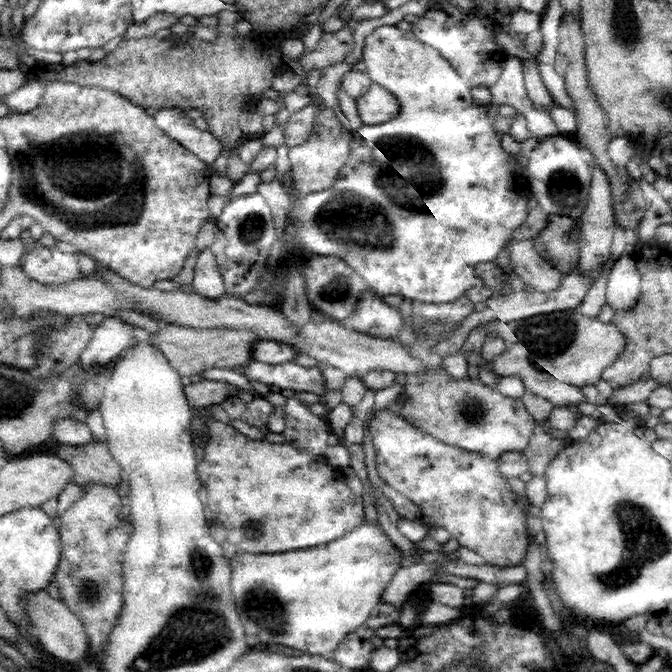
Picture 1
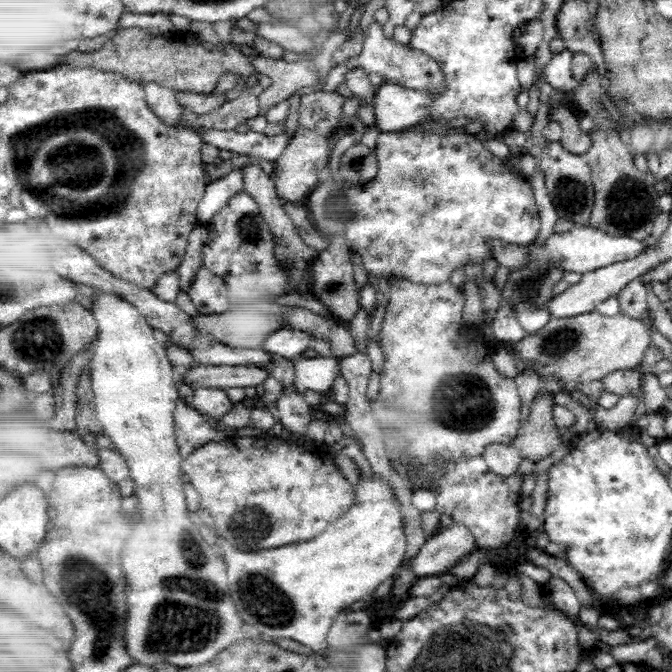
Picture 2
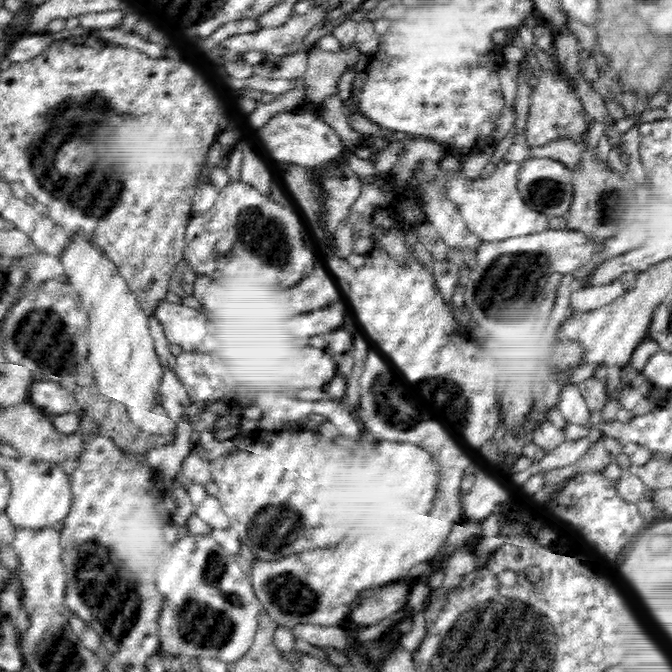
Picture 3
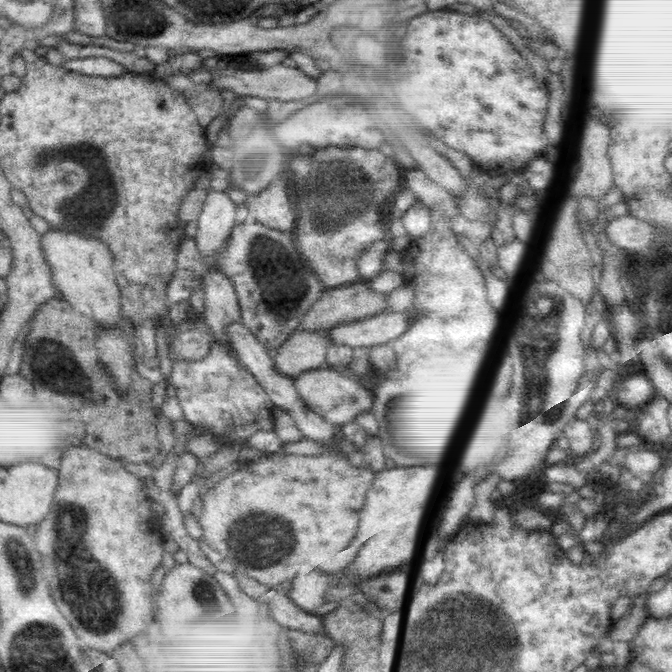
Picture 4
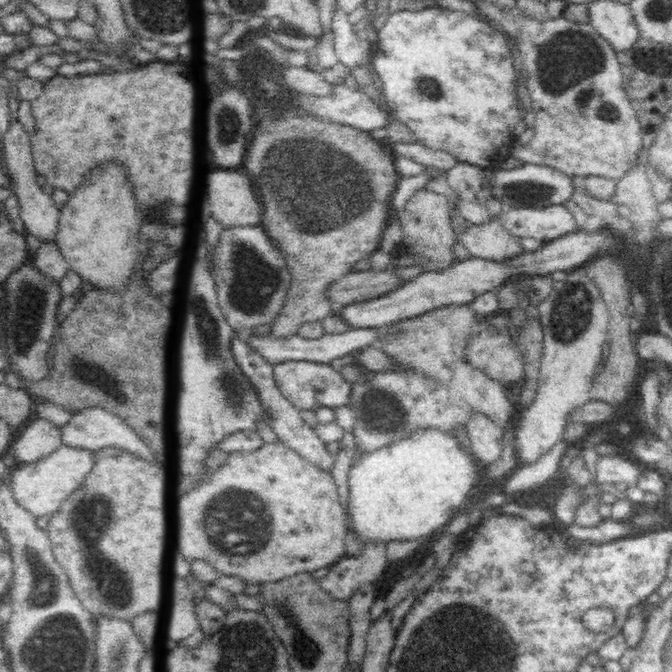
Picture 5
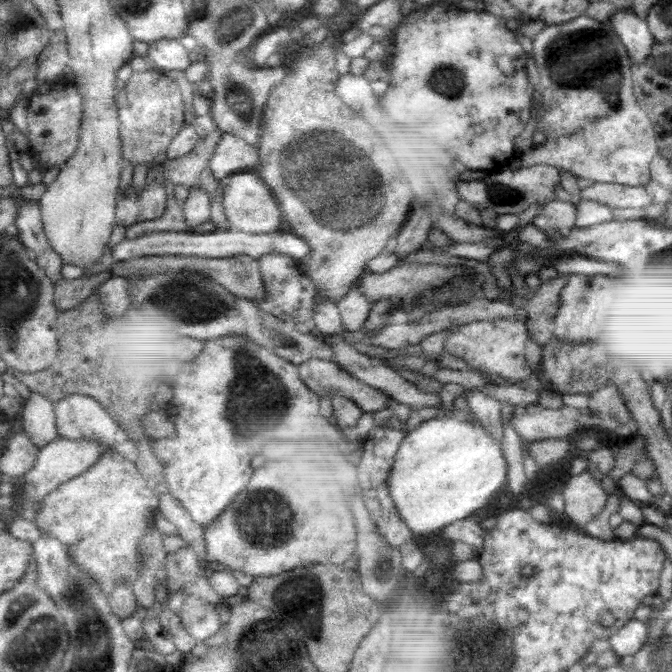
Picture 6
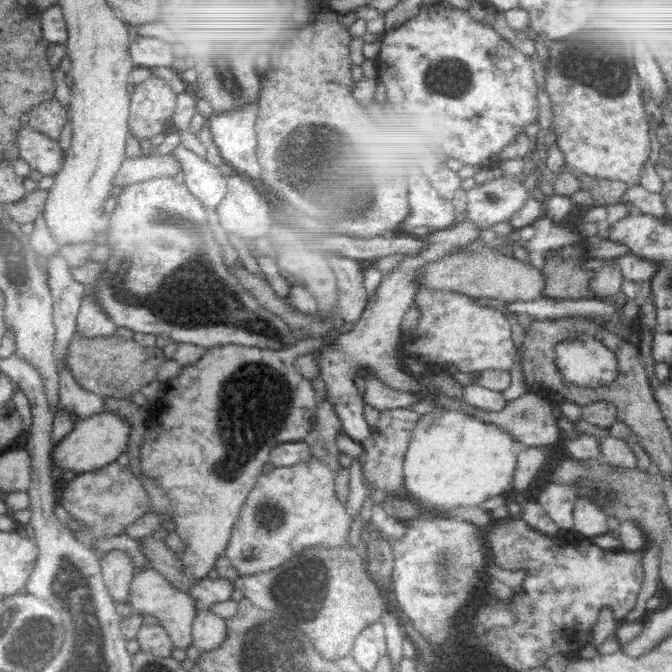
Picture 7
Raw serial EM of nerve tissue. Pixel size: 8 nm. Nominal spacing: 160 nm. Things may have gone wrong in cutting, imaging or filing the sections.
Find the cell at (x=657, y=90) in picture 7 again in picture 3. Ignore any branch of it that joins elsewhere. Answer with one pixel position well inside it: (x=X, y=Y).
(x=579, y=0)

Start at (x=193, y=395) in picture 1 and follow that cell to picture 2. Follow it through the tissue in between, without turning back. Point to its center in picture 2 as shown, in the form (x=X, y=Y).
(x=218, y=377)

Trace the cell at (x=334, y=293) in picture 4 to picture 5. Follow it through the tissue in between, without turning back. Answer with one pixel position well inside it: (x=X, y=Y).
(x=359, y=286)

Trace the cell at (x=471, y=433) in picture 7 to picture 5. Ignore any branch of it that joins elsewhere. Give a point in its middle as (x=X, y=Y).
(x=408, y=492)

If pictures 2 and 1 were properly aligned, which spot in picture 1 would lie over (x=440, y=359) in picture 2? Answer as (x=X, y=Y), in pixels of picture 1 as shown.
(x=449, y=368)

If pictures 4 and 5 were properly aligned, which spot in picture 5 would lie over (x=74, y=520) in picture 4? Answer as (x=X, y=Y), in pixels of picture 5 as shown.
(x=93, y=512)

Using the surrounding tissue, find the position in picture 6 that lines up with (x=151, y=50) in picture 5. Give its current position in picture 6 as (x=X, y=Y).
(x=129, y=49)

